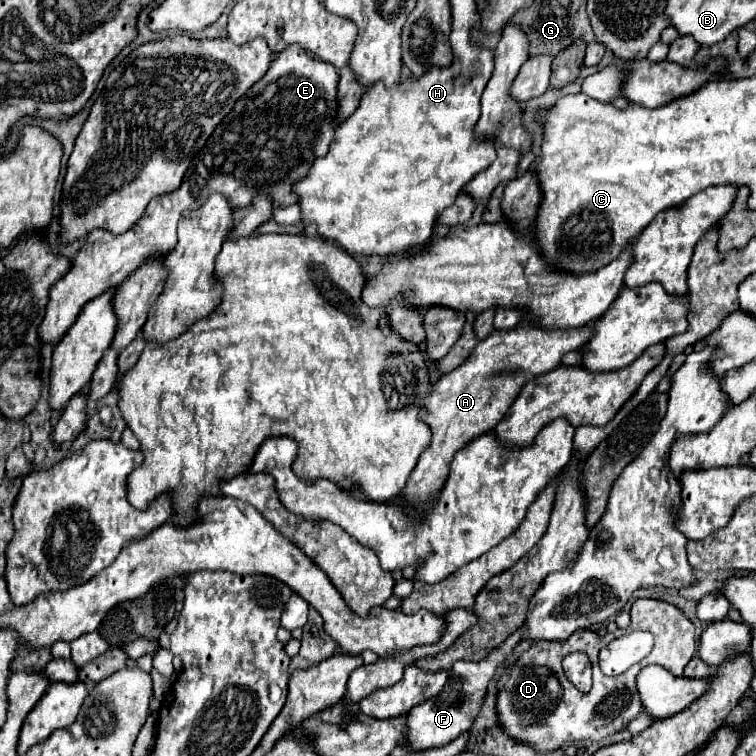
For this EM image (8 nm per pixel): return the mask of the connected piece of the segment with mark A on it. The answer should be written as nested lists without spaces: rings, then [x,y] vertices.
[[[519,322],[513,330],[495,330],[491,336],[481,340],[467,362],[437,380],[433,392],[425,398],[421,418],[431,426],[433,440],[421,454],[419,464],[401,494],[403,500],[421,508],[433,500],[433,494],[447,478],[449,462],[455,452],[489,432],[505,416],[527,380],[557,368],[567,352],[581,348],[593,334],[593,324],[585,324],[585,328],[569,328],[567,332],[539,332],[539,328],[527,328],[527,324]]]

